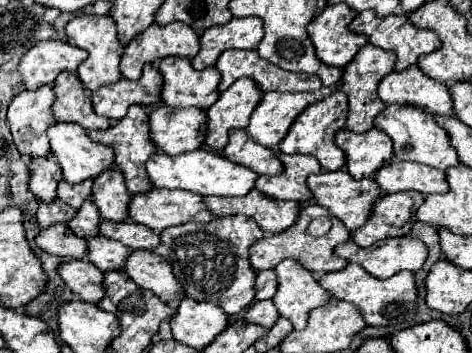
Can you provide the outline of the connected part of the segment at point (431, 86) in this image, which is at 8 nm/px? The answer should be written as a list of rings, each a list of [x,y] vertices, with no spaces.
[[[417,65],[383,77],[379,83],[379,97],[387,105],[415,105],[433,115],[453,117],[453,101],[447,85],[429,79]]]

